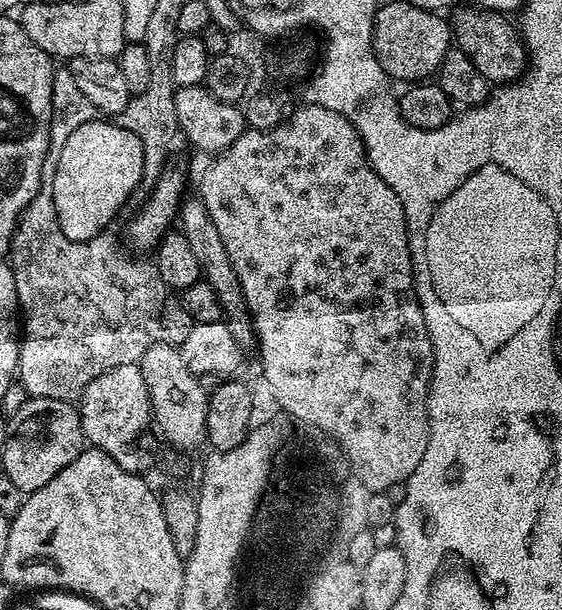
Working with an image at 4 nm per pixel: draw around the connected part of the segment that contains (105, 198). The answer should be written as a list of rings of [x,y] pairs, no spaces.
[[[95,118],[79,126],[64,142],[53,176],[53,205],[56,206],[61,233],[69,241],[88,241],[101,235],[136,186],[143,181],[146,167],[145,150],[140,137],[122,124],[104,118]]]

